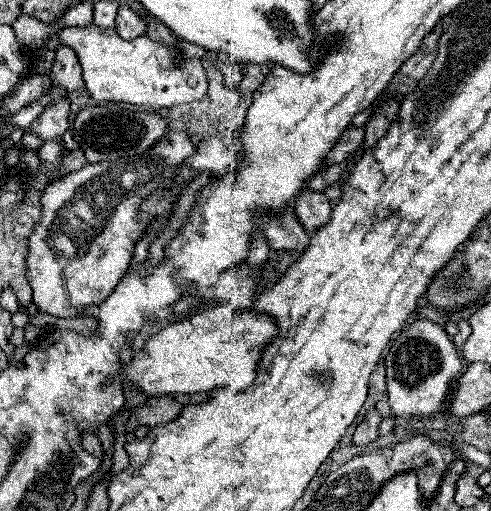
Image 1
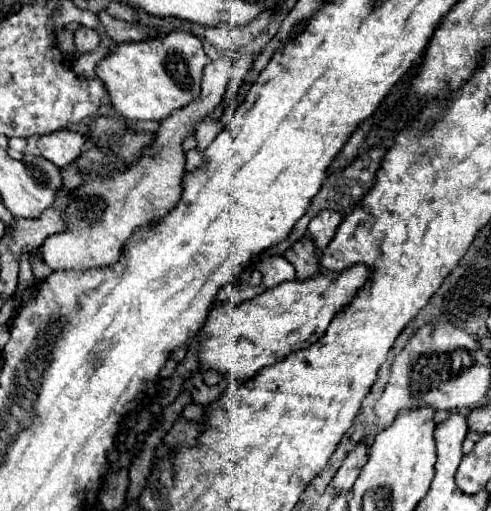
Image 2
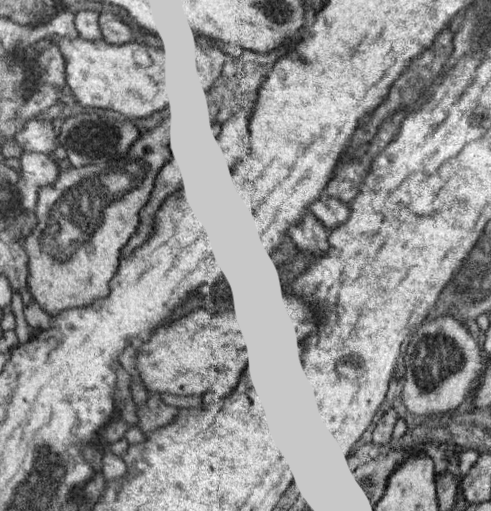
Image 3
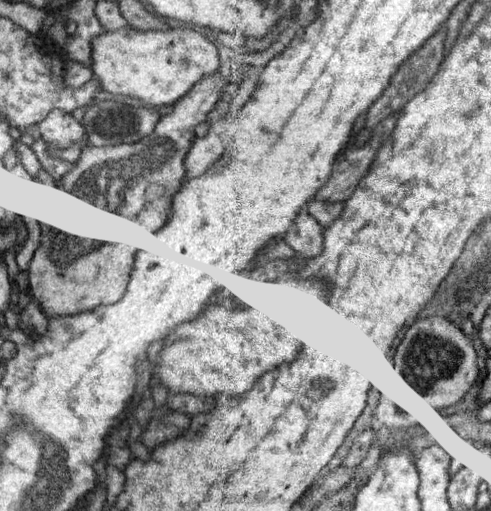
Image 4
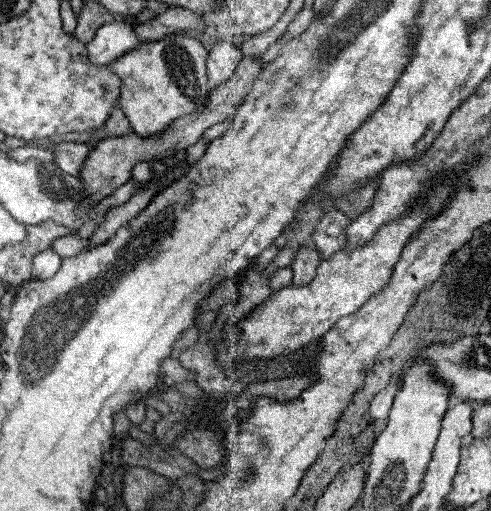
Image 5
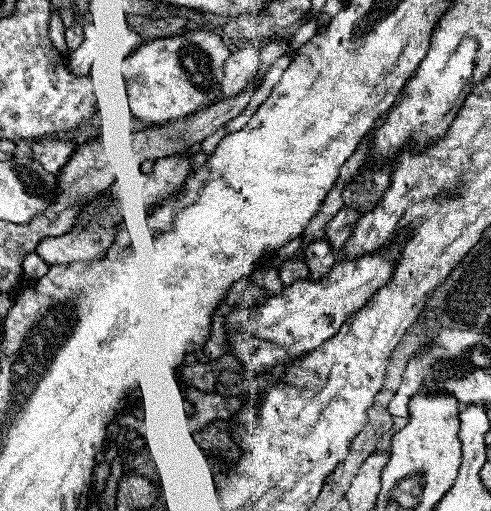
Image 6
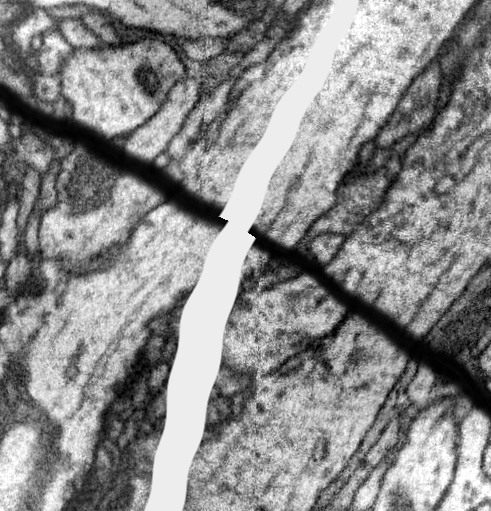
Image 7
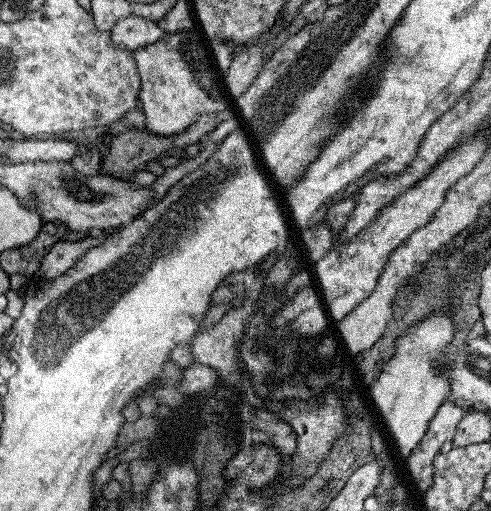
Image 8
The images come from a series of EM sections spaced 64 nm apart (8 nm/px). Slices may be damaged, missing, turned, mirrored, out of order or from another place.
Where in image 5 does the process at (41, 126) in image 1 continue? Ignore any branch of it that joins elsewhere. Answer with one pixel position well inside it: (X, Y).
(70, 157)

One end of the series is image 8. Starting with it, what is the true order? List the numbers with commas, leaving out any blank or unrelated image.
8, 5, 6, 2, 7, 4, 3, 1

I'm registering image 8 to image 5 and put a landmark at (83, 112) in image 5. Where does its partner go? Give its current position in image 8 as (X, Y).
(98, 106)

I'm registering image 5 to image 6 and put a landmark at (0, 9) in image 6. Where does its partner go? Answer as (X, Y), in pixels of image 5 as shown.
(11, 7)

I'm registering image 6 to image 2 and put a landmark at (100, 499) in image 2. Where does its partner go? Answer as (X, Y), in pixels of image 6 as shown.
(92, 500)

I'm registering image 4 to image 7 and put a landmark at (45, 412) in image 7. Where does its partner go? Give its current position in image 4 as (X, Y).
(50, 431)

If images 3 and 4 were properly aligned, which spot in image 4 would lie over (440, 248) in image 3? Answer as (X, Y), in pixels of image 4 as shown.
(431, 246)

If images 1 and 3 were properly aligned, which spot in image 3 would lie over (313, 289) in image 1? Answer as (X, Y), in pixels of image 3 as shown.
(332, 282)

